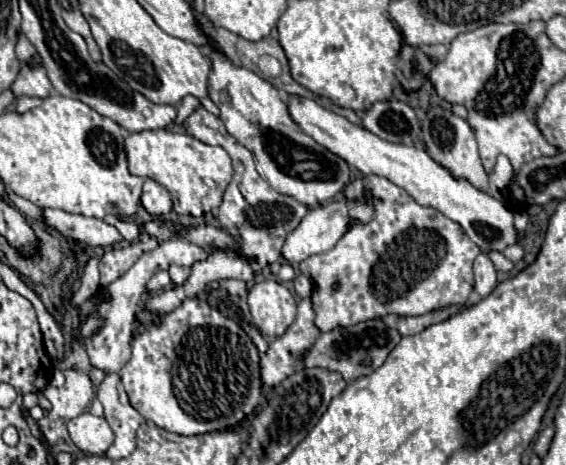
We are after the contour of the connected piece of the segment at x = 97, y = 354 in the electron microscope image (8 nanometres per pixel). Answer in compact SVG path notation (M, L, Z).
M171 238L167 242L159 242L159 246L151 252L145 252L121 278L111 282L107 286L107 292L111 296L109 302L103 302L99 306L99 316L105 320L105 326L91 338L85 340L85 350L89 354L89 360L93 366L101 368L103 372L119 372L127 360L131 358L131 330L135 322L135 312L139 310L141 304L141 294L145 292L147 280L157 274L159 270L167 270L171 264L179 266L191 266L197 260L203 260L207 252L195 244L189 244L181 238Z

